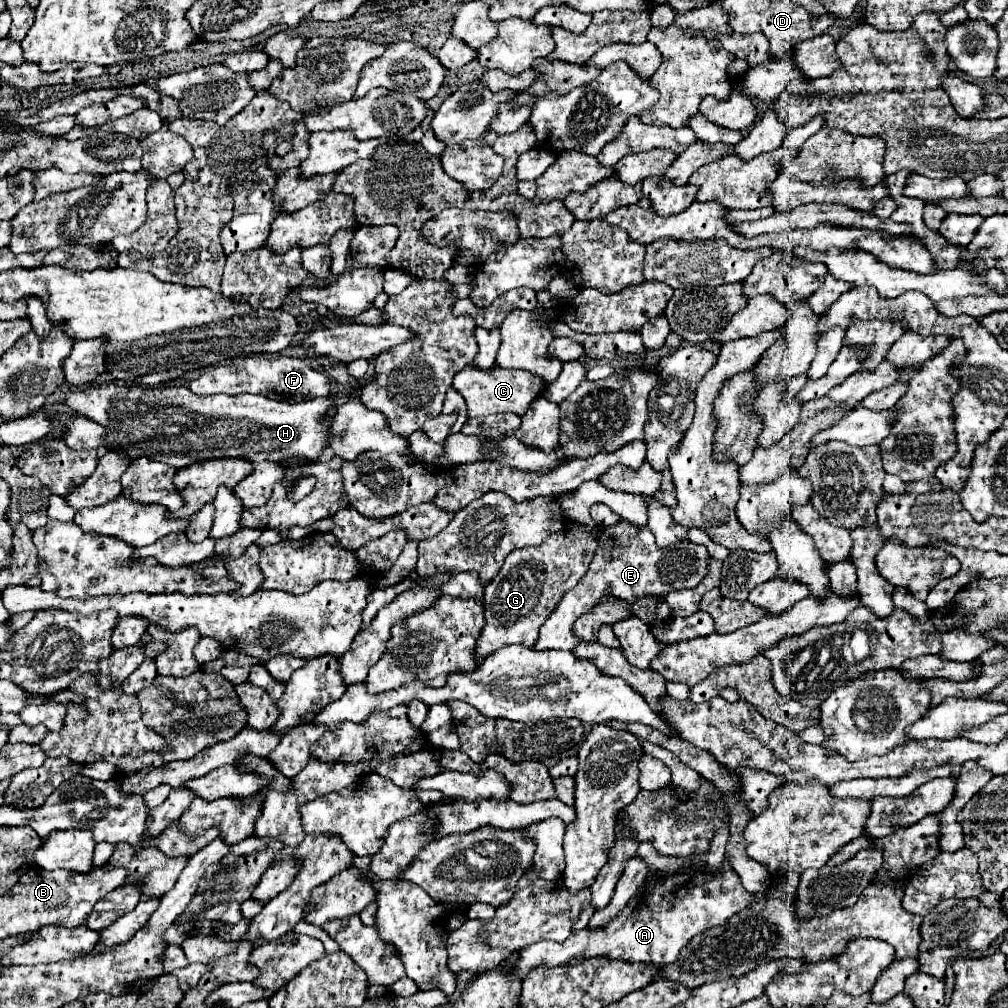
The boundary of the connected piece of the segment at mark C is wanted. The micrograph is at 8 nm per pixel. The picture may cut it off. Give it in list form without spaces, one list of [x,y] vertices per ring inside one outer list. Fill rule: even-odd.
[[[468,365],[466,369],[458,371],[452,385],[466,399],[470,419],[478,419],[478,417],[484,417],[490,413],[516,413],[522,417],[528,411],[530,403],[536,397],[542,397],[542,393],[546,391],[544,379],[540,379],[538,375],[532,375],[530,371],[502,369],[502,367],[492,367],[492,369],[484,371],[474,365]]]

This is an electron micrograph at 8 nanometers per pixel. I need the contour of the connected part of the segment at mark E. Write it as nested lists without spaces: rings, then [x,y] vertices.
[[[620,519],[616,525],[604,527],[604,535],[598,539],[596,555],[590,563],[588,573],[578,581],[578,585],[564,593],[556,609],[548,615],[546,623],[540,627],[540,637],[534,649],[568,649],[572,651],[578,643],[574,637],[574,621],[582,615],[590,605],[594,605],[604,595],[614,595],[626,599],[628,603],[644,601],[646,597],[662,597],[670,591],[694,589],[708,573],[710,555],[704,545],[696,545],[690,541],[674,543],[670,547],[658,547],[654,543],[654,535],[648,527],[640,527]]]

